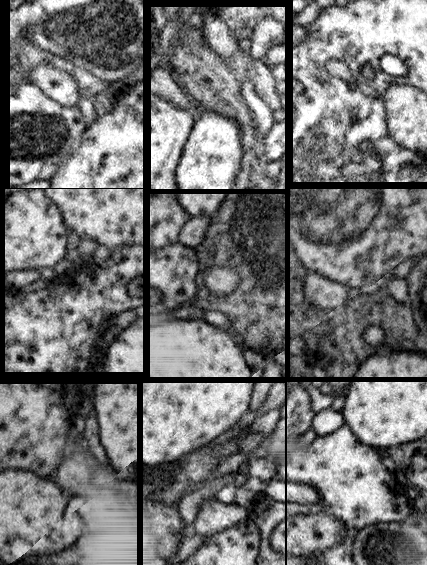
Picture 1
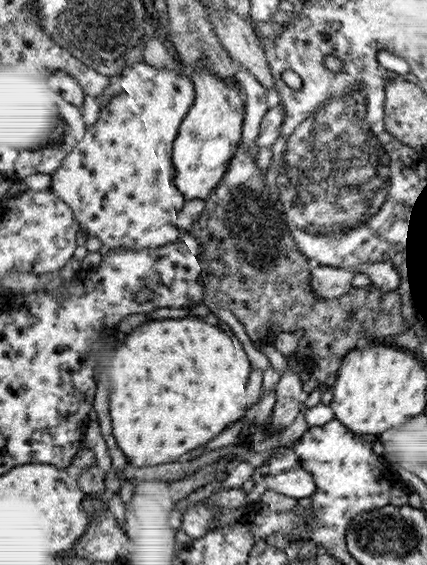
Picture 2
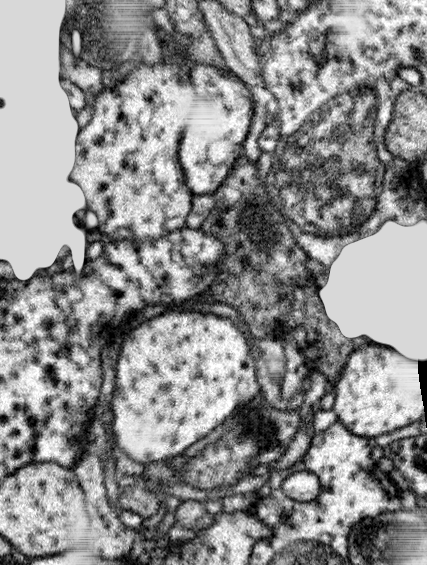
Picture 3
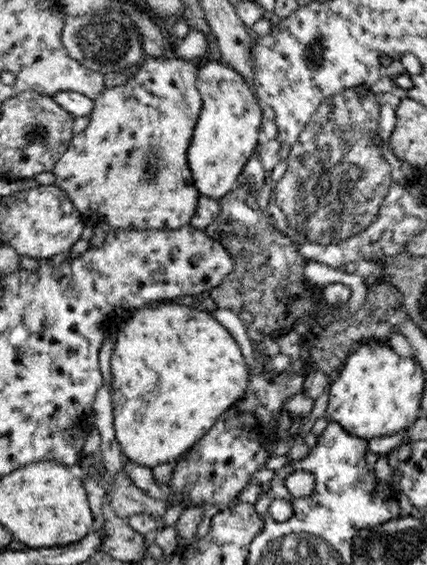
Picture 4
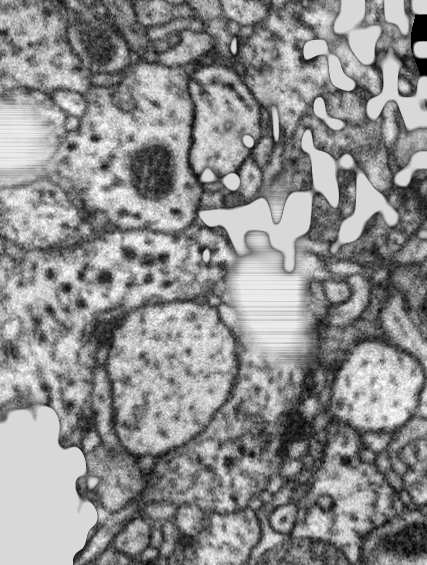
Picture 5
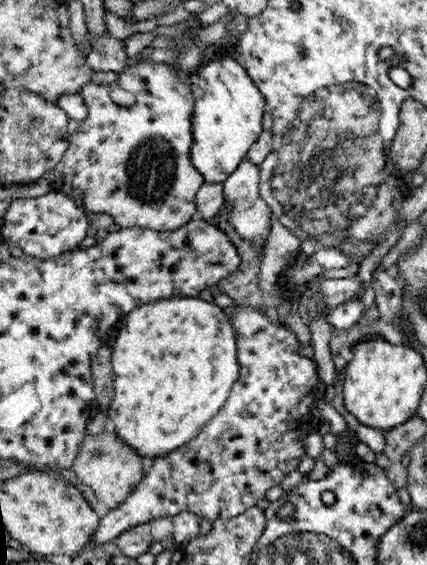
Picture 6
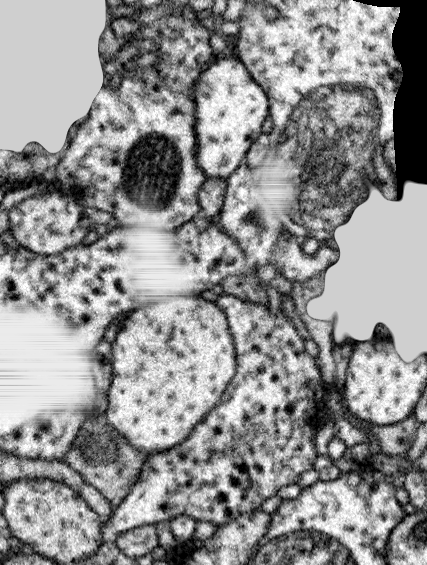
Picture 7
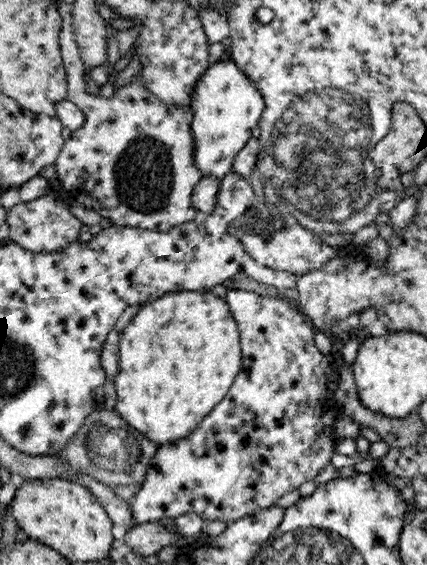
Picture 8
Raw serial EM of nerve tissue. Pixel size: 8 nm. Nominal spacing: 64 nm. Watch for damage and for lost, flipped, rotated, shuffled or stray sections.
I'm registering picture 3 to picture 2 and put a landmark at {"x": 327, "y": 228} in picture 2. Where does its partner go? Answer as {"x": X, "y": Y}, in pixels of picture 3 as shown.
{"x": 322, "y": 230}

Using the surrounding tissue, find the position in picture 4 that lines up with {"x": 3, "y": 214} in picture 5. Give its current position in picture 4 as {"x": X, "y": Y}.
{"x": 14, "y": 219}

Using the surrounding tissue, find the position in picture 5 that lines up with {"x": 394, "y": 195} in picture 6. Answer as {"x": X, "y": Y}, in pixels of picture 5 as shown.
{"x": 400, "y": 203}

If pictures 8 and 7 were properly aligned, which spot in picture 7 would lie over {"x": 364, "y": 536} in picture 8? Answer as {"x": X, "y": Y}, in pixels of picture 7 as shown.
{"x": 356, "y": 539}

